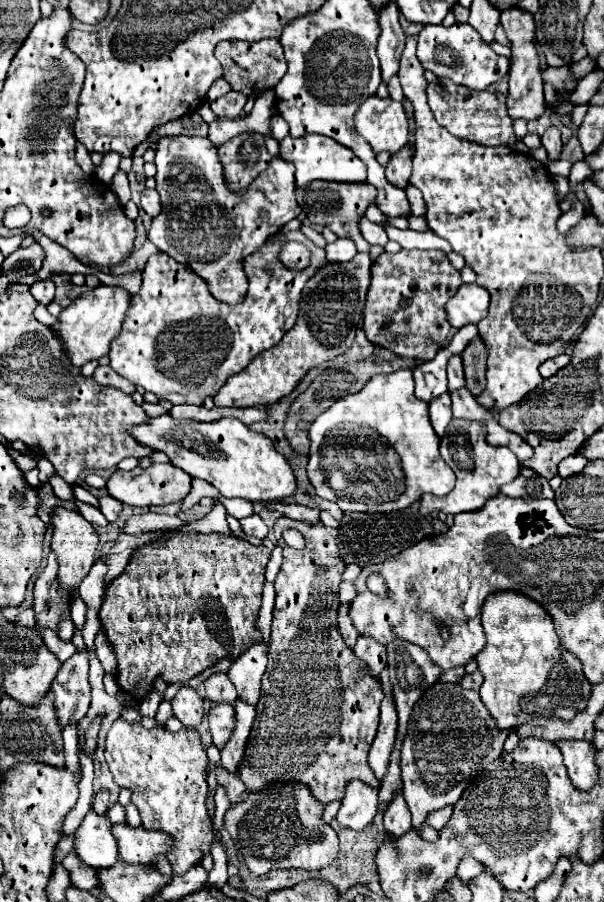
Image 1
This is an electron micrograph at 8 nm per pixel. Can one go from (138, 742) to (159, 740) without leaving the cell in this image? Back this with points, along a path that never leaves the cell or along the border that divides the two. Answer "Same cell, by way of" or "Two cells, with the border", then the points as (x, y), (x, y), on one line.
Same cell, by way of (155, 746)

